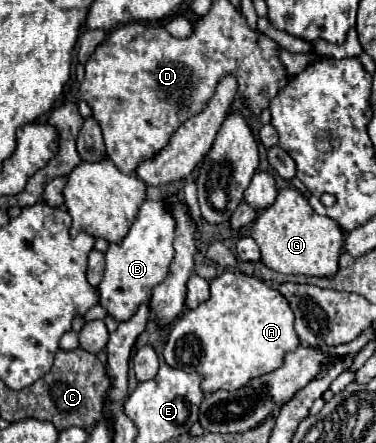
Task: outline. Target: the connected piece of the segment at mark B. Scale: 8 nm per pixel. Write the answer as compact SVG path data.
M146 199L140 207L140 215L132 223L128 235L122 239L120 245L112 243L106 251L106 269L104 279L98 287L100 305L108 309L112 317L118 321L126 321L134 315L140 303L148 301L152 287L162 283L168 275L168 267L174 257L174 215L170 215L170 205L160 199L152 201Z

